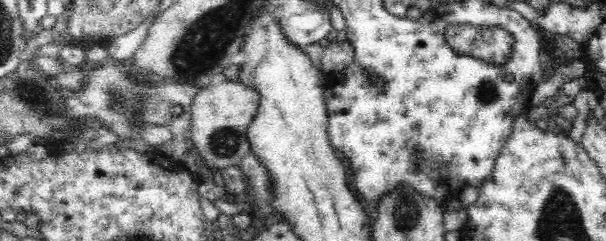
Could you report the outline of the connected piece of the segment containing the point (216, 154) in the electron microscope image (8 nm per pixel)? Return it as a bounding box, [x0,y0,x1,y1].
[191,78,260,171]

